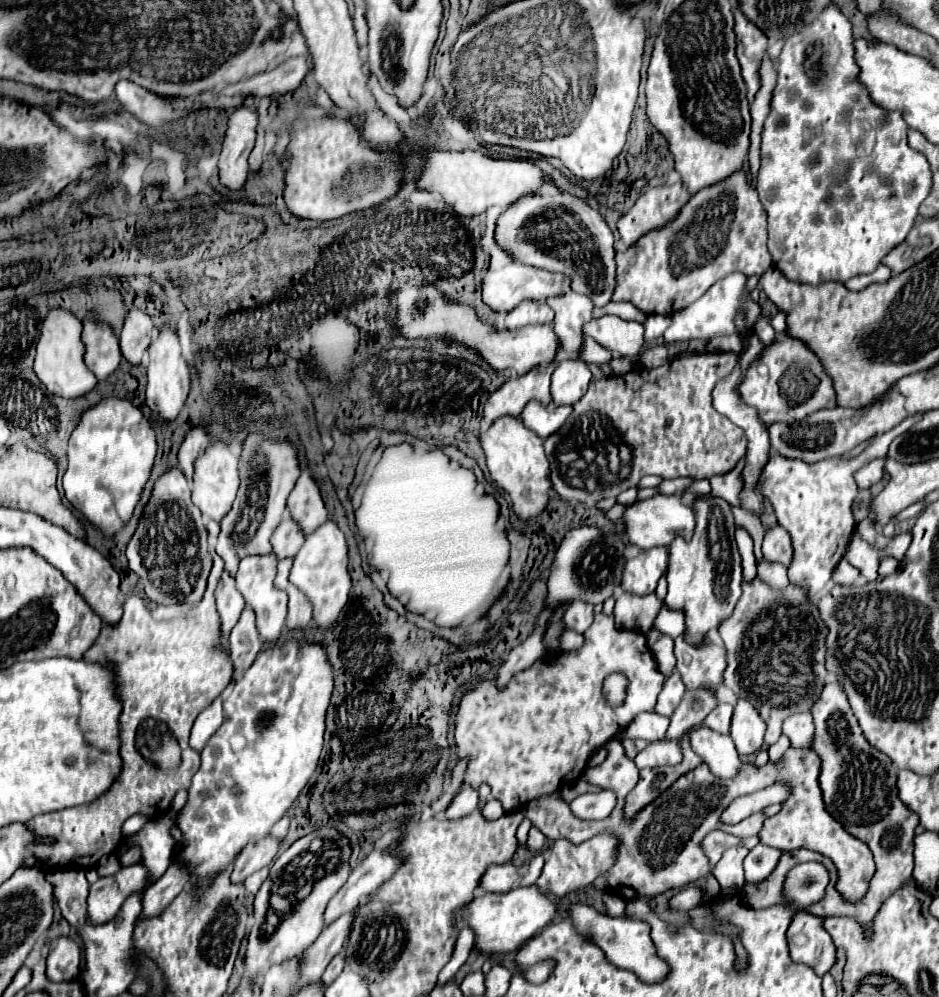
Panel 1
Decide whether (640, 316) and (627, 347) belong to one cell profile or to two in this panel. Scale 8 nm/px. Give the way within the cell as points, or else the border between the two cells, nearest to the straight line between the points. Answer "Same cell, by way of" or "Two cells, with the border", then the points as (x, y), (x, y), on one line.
Two cells, with the border (593, 318), (600, 318), (604, 315), (615, 315), (621, 317), (622, 319), (625, 319), (626, 321), (635, 321), (636, 323), (643, 324)

